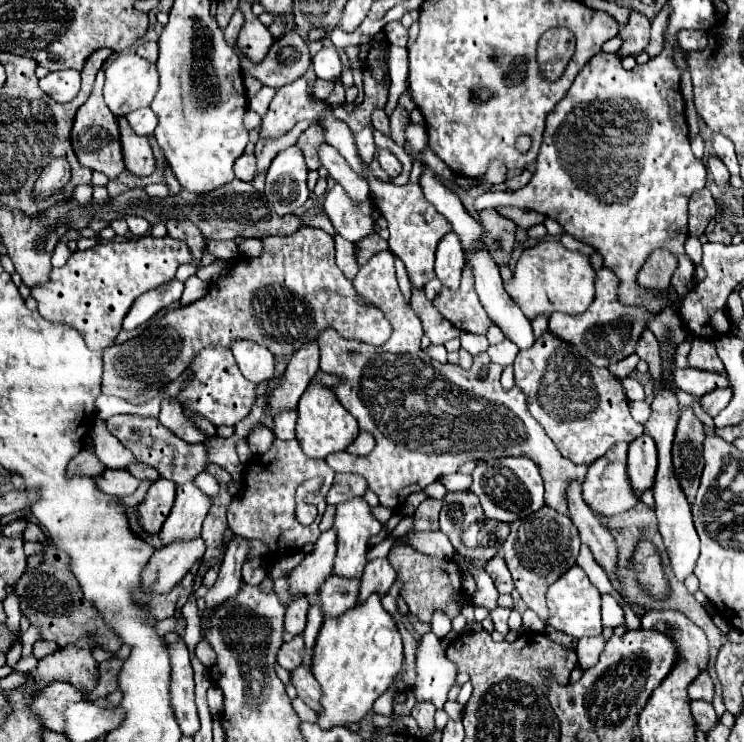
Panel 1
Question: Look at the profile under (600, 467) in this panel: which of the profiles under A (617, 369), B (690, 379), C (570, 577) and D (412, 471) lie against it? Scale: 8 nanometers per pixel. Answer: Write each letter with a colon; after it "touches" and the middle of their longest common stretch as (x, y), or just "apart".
A: apart
B: apart
C: apart
D: touches (585, 474)

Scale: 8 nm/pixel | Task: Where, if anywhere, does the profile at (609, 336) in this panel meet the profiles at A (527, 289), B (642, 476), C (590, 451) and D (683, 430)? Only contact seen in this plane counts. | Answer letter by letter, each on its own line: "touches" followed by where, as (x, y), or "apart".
A: touches (589, 304)
B: apart
C: touches (576, 349)
D: apart

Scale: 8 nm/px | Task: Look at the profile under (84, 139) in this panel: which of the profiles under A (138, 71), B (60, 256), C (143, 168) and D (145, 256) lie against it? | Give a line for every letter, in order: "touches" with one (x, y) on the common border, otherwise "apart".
A: touches (104, 97)
B: apart
C: touches (120, 143)
D: apart

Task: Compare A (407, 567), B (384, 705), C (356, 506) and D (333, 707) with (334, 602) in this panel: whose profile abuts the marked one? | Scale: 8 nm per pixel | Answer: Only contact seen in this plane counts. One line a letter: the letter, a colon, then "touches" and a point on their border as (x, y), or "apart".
A: apart
B: apart
C: touches (344, 577)
D: touches (352, 607)

